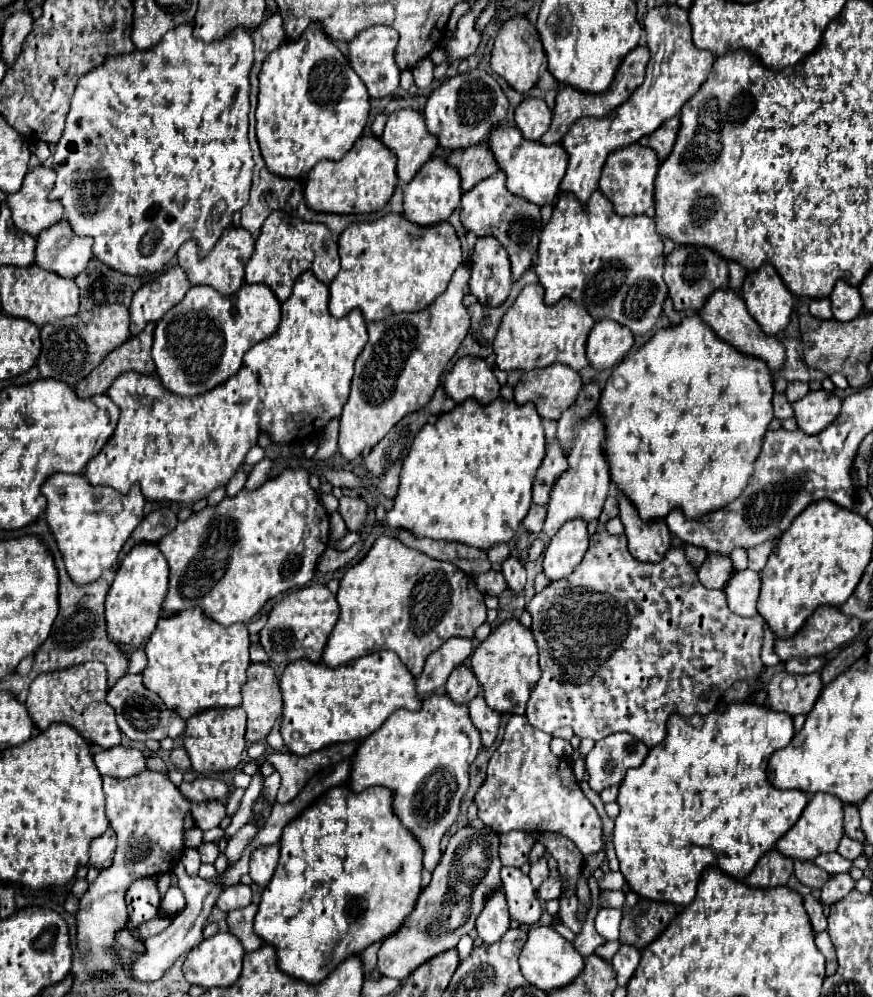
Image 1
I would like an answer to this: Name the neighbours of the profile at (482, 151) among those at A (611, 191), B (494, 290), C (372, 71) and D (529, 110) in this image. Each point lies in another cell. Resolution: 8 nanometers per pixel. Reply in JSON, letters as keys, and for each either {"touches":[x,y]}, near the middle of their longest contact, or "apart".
{"A":"apart","B":"apart","C":"apart","D":"apart"}

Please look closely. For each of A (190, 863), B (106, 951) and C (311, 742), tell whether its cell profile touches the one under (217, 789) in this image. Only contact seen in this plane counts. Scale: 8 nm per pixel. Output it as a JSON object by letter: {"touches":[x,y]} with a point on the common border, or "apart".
{"A":"apart","B":{"touches":[197,803]},"C":"apart"}

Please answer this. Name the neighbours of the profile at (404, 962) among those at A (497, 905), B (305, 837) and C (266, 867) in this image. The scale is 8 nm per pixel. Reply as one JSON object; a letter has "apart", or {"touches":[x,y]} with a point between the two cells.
{"A":{"touches":[483,905]},"B":{"touches":[406,917]},"C":"apart"}

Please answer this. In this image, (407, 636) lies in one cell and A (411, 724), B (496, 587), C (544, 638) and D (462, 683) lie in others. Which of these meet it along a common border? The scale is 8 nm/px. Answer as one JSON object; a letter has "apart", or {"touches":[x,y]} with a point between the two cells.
{"A":"apart","B":{"touches":[477,587]},"C":"apart","D":"apart"}

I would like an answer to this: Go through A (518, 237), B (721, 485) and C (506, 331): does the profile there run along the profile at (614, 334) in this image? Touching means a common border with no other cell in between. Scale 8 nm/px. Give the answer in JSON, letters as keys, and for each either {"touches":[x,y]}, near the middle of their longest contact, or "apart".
{"A":"apart","B":{"touches":[622,360]},"C":{"touches":[586,342]}}

